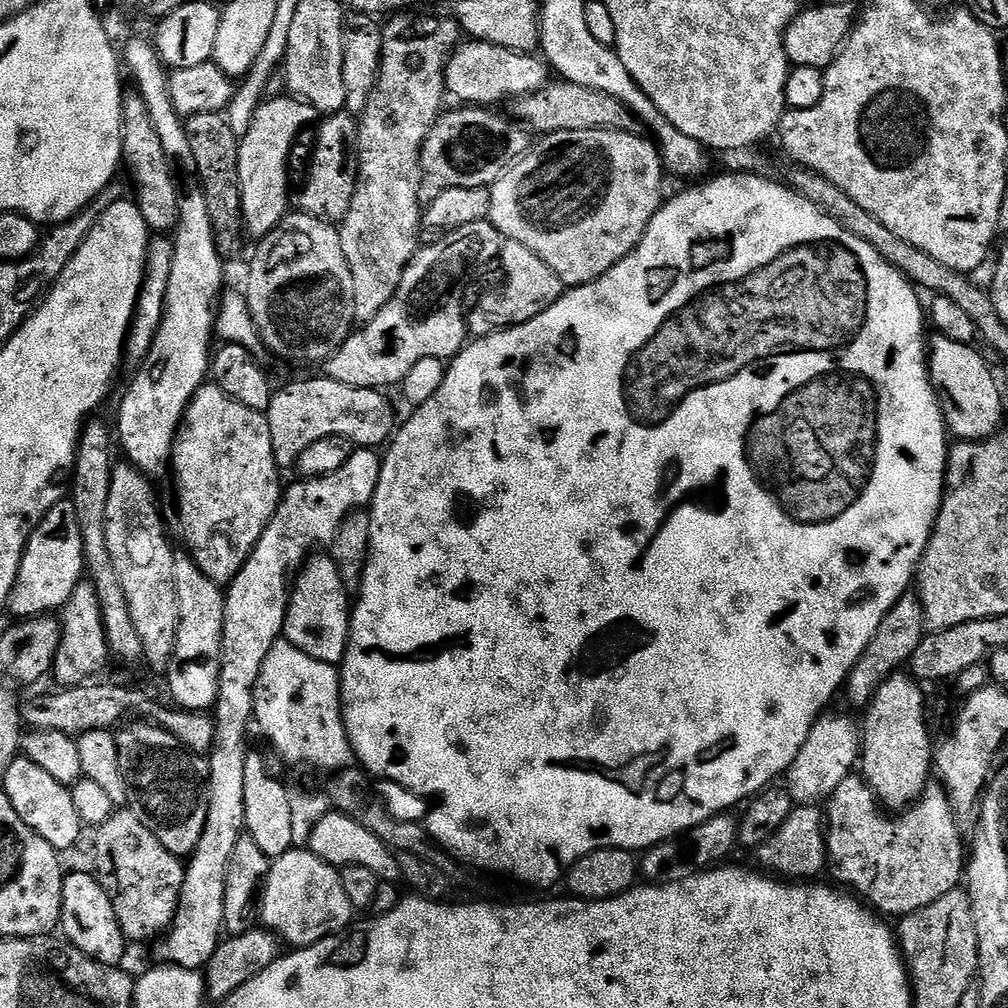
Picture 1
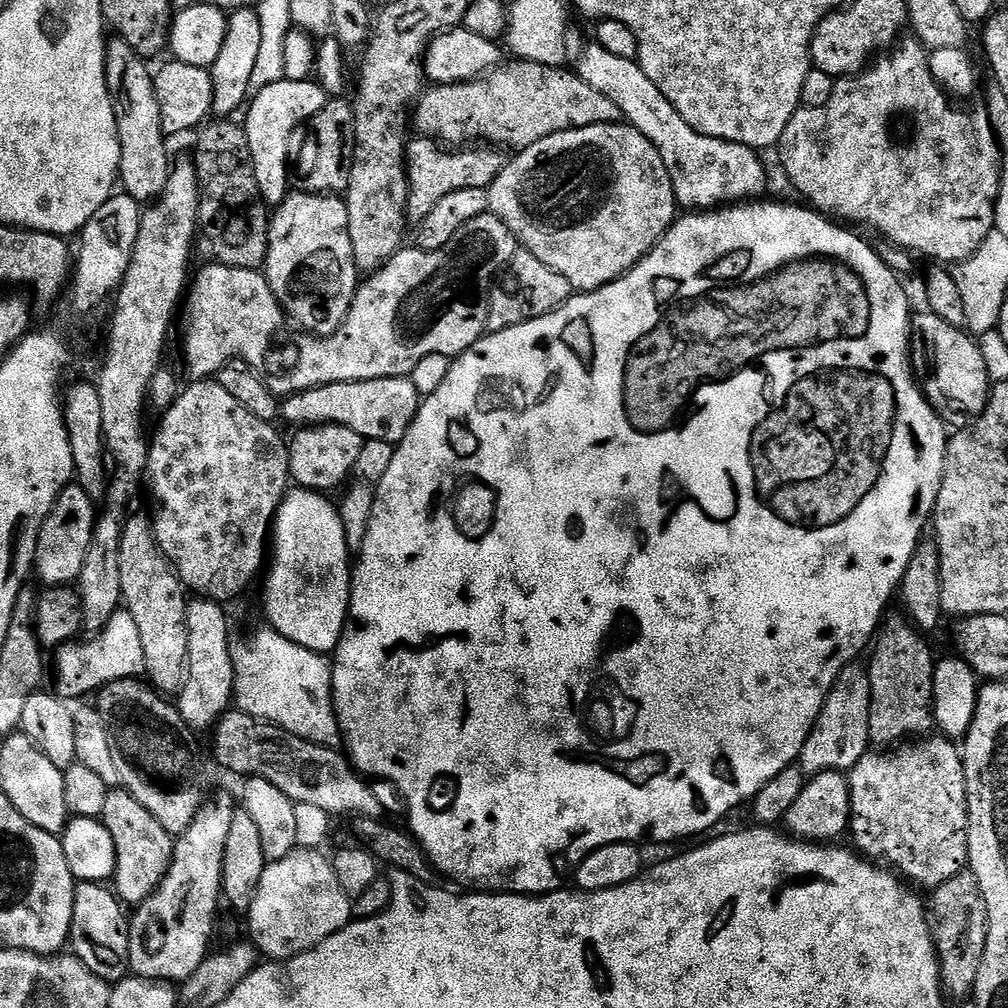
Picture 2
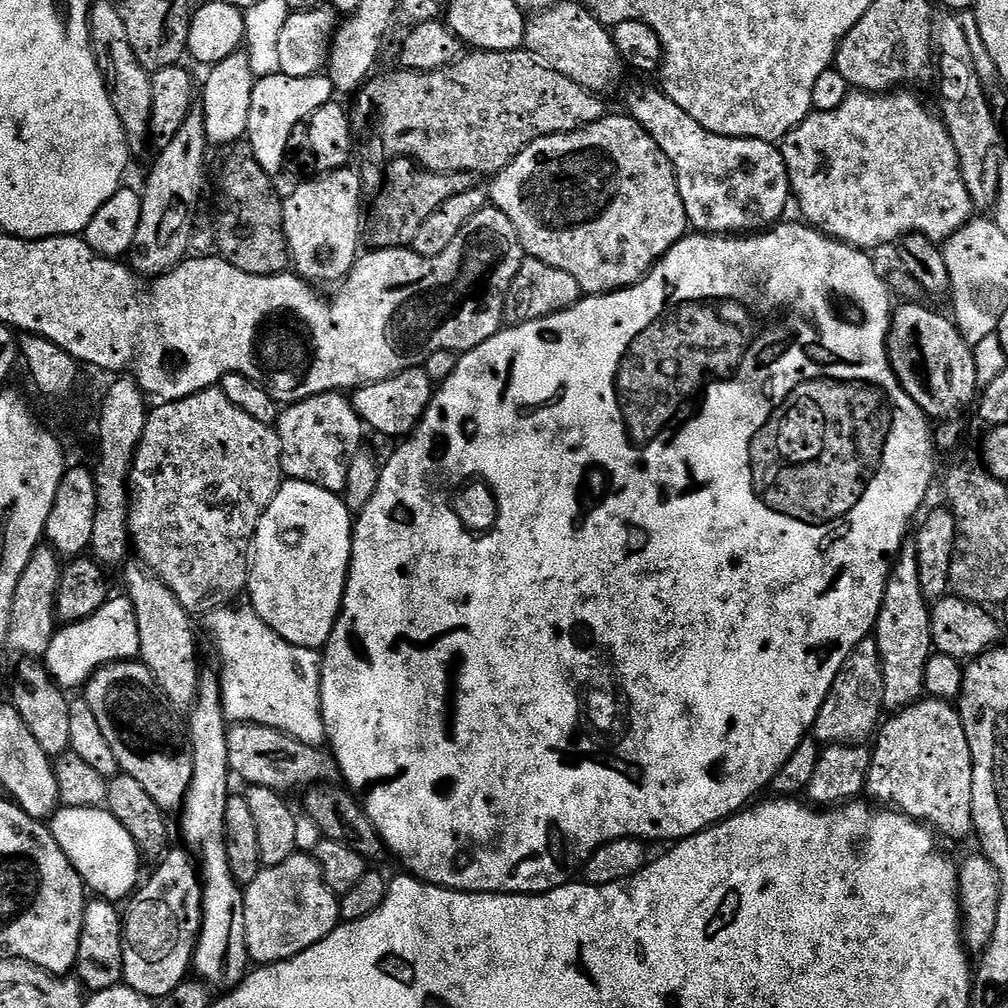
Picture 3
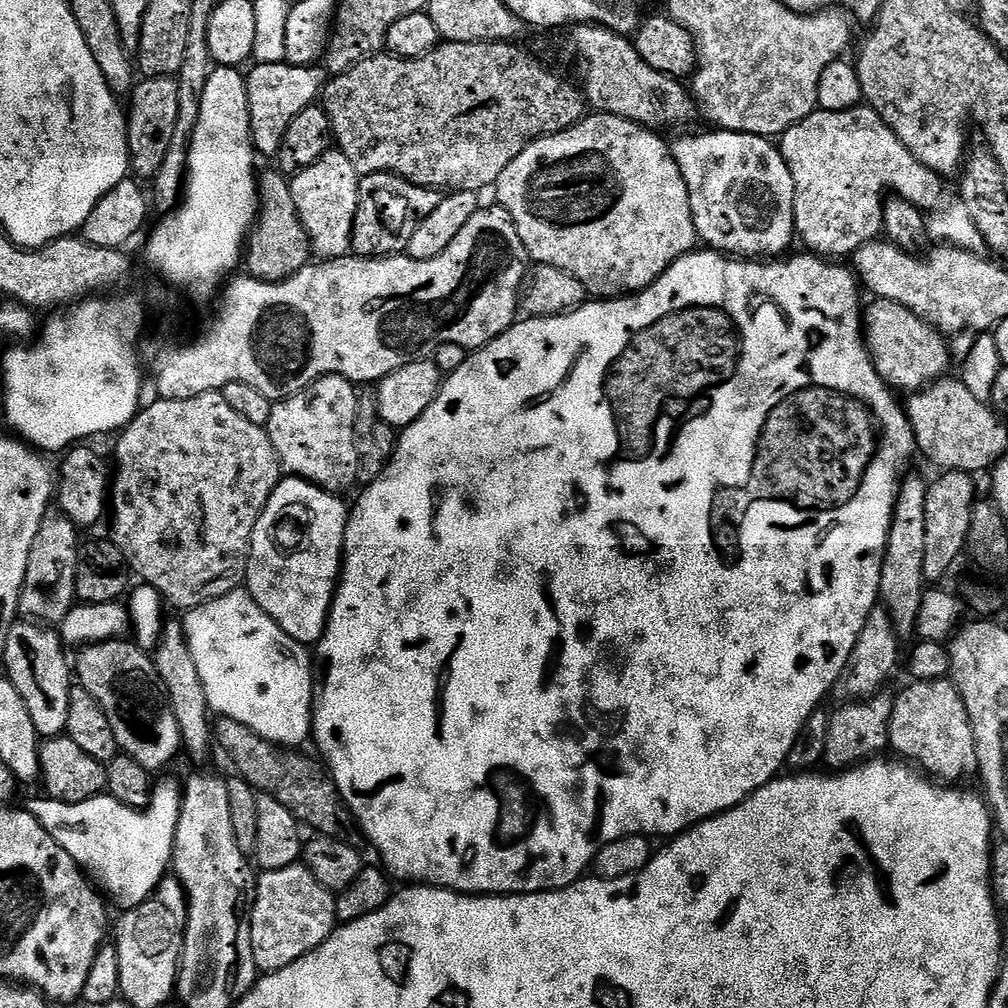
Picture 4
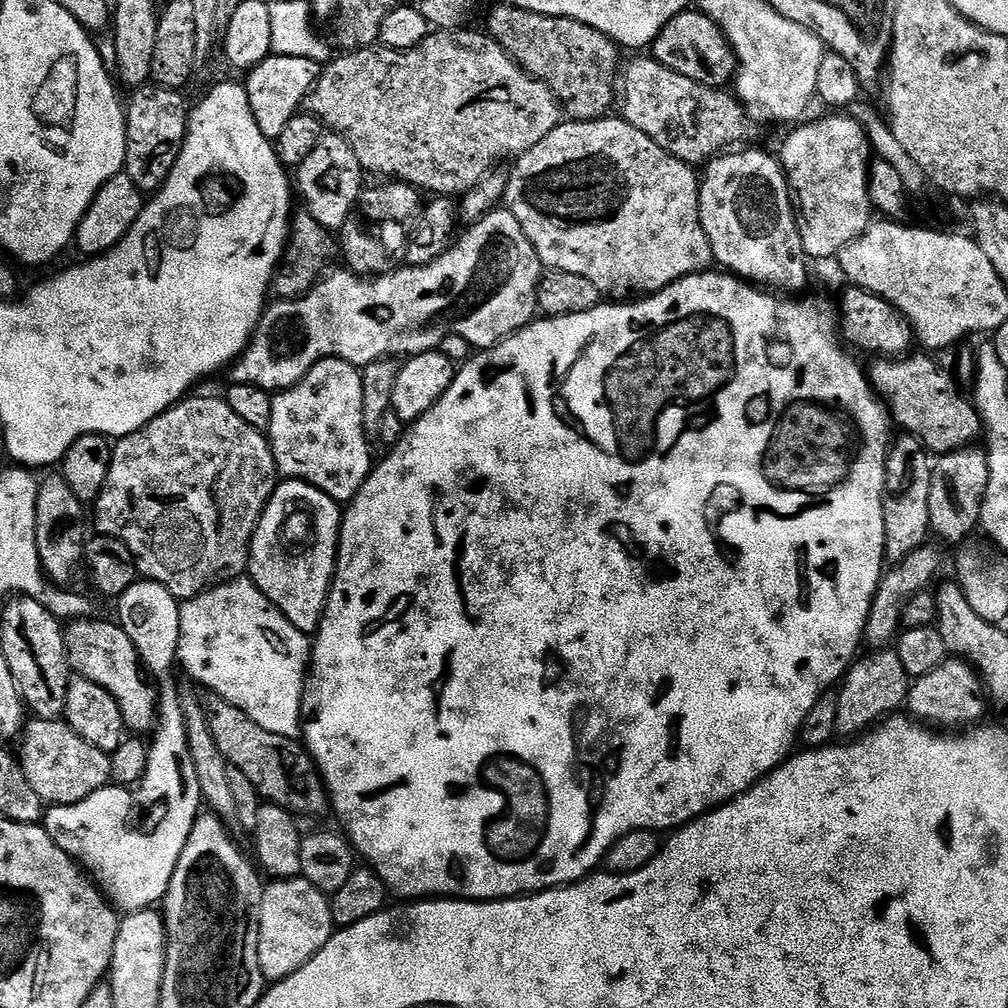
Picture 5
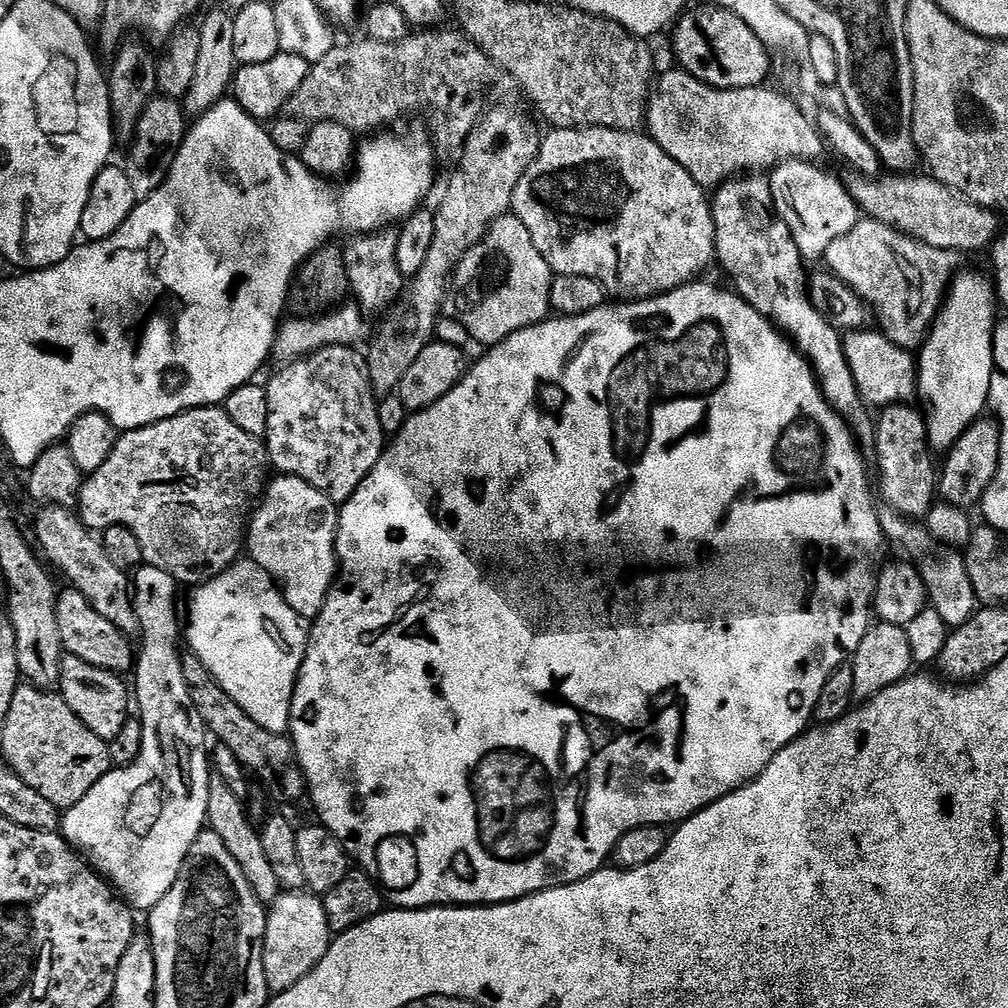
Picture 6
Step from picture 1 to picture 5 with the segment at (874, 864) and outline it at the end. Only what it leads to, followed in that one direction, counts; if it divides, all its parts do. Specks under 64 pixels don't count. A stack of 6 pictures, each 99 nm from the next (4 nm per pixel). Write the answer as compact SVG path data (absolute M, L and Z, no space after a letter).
M947 658L936 669L911 681L906 708L925 725L940 730L964 730L985 719L983 699L980 673L967 660Z

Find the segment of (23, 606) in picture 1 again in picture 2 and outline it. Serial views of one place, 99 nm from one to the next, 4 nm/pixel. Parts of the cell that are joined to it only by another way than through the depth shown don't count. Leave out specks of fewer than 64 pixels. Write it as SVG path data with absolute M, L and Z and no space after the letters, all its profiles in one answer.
M73 482L64 487L62 494L49 510L36 543L34 561L35 575L40 575L45 580L45 585L71 585L79 581L82 562L86 562L86 550L90 550L98 515L97 505L95 508L92 504L95 504L94 498L81 484Z

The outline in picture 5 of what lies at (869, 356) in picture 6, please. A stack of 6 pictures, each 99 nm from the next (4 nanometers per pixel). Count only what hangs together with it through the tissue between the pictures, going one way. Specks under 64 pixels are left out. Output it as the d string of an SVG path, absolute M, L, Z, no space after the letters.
M912 355L873 359L872 369L869 367L866 372L872 391L886 401L891 419L899 427L901 424L907 435L917 436L932 454L957 452L959 448L975 445L979 441L976 439L982 436L980 413L976 411L975 403L969 397L967 400L960 396L951 374L939 368L931 355Z

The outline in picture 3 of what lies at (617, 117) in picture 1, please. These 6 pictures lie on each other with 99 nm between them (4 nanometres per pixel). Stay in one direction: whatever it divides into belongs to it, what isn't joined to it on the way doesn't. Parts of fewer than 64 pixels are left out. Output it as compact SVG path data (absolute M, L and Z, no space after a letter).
M472 50L461 55L456 63L448 68L439 68L433 72L414 72L411 70L395 70L388 72L385 76L377 75L369 79L363 85L362 95L372 103L372 108L376 111L376 132L380 135L380 148L385 152L385 157L395 158L397 156L407 156L416 161L421 168L431 172L472 172L478 178L491 178L497 172L501 172L523 148L530 146L538 138L543 136L557 136L563 132L577 132L579 128L590 126L594 122L604 119L606 109L604 109L603 95L591 92L589 88L578 86L566 74L558 74L558 70L550 70L540 63L531 52L519 50L516 52L489 52Z

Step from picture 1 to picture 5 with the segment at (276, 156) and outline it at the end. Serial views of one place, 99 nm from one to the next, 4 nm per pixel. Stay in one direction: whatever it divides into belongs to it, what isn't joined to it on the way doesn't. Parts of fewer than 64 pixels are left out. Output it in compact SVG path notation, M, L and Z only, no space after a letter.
M273 54L247 73L246 91L250 110L254 114L254 122L258 122L258 130L262 130L267 140L276 141L278 134L282 134L286 127L286 122L290 122L290 118L294 118L301 111L304 99L311 94L321 71L321 65L310 58L290 58Z

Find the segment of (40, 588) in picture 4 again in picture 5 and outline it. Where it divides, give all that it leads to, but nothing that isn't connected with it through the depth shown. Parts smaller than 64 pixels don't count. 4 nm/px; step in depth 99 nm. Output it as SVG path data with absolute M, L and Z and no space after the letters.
M63 474L41 479L39 485L36 511L38 558L49 581L57 586L64 586L75 574L76 567L79 564L81 566L85 559L84 508L86 504L78 498L78 494L74 494L74 490L70 488L70 482L66 482Z

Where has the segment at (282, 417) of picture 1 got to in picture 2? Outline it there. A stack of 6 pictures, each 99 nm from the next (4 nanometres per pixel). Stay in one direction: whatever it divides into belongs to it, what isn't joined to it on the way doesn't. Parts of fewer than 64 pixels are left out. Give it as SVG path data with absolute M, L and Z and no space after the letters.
M411 375L374 378L358 382L338 382L296 392L282 404L283 419L295 426L313 424L341 424L364 441L377 440L393 446L406 438L406 430L414 422L422 403L421 394L414 386Z

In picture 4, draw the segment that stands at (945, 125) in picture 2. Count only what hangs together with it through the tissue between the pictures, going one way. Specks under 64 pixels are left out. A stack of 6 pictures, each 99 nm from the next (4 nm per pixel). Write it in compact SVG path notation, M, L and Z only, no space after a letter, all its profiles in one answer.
M867 106L857 107L851 112L811 112L805 120L782 133L778 147L794 178L794 214L799 243L804 243L809 253L821 258L851 257L861 244L877 239L884 227L882 214L889 193L902 197L921 210L931 209L945 199L945 181L937 172L922 166L922 162L902 146L898 134L894 134L884 119Z

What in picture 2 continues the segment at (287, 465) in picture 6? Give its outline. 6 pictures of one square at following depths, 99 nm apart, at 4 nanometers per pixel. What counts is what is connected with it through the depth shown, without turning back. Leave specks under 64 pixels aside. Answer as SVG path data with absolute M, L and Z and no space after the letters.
M313 424L301 427L297 432L300 433L293 440L287 441L288 475L299 487L328 494L331 488L339 489L345 483L343 480L355 473L358 454L362 454L365 441L354 434L354 430L341 424Z

